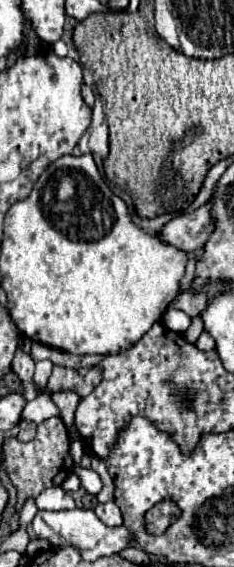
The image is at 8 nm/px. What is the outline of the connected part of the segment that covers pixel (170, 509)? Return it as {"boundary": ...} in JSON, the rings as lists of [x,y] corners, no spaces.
{"boundary":[[[160,500],[158,504],[154,504],[154,508],[150,508],[150,512],[146,512],[146,532],[158,536],[170,524],[174,524],[178,516],[180,516],[180,508],[172,500]]]}

